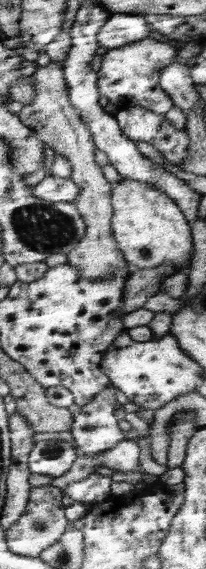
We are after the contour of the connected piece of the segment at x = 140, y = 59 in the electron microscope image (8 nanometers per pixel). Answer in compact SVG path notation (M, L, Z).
M146 38L129 45L118 48L108 48L102 58L101 68L98 72L98 89L101 96L109 100L109 104L118 106L118 109L125 108L144 108L151 110L152 113L163 114L174 107L174 101L170 95L161 87L161 73L168 65L178 61L178 49L166 42L157 41L154 38Z

